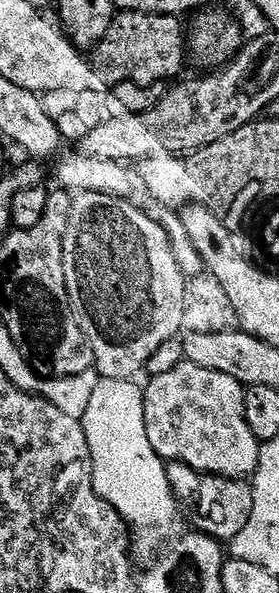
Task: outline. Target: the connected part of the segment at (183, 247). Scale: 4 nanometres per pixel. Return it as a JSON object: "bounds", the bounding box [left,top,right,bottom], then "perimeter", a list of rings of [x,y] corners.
{"bounds":[57,153,205,280],"perimeter":[[[80,153],[74,154],[75,157],[70,163],[61,163],[57,167],[57,179],[72,193],[103,193],[111,197],[125,199],[128,203],[133,203],[140,211],[146,211],[148,215],[157,223],[160,223],[168,233],[173,244],[174,251],[177,252],[177,260],[181,266],[186,280],[193,279],[196,275],[205,271],[205,262],[195,249],[195,245],[189,242],[185,234],[185,226],[181,224],[180,214],[172,207],[164,207],[147,189],[147,185],[141,180],[140,174],[136,170],[130,169],[126,164],[116,163],[115,161],[103,161],[102,159],[89,159]]]}

